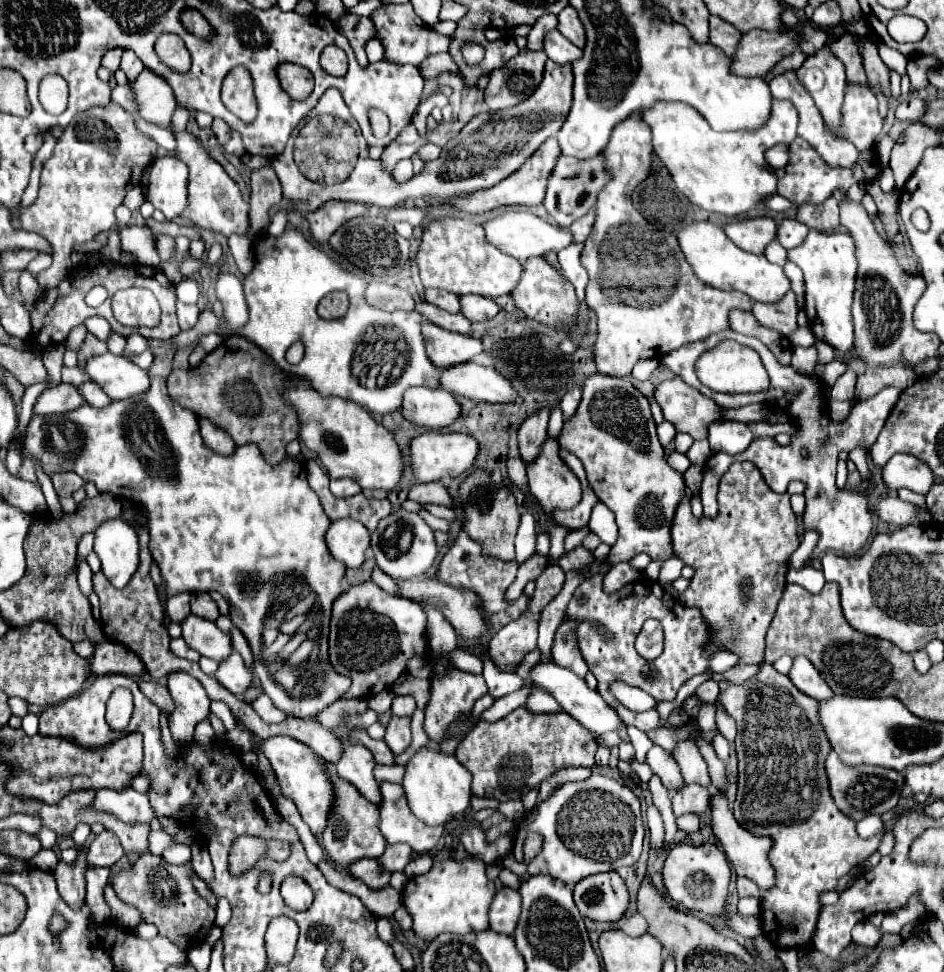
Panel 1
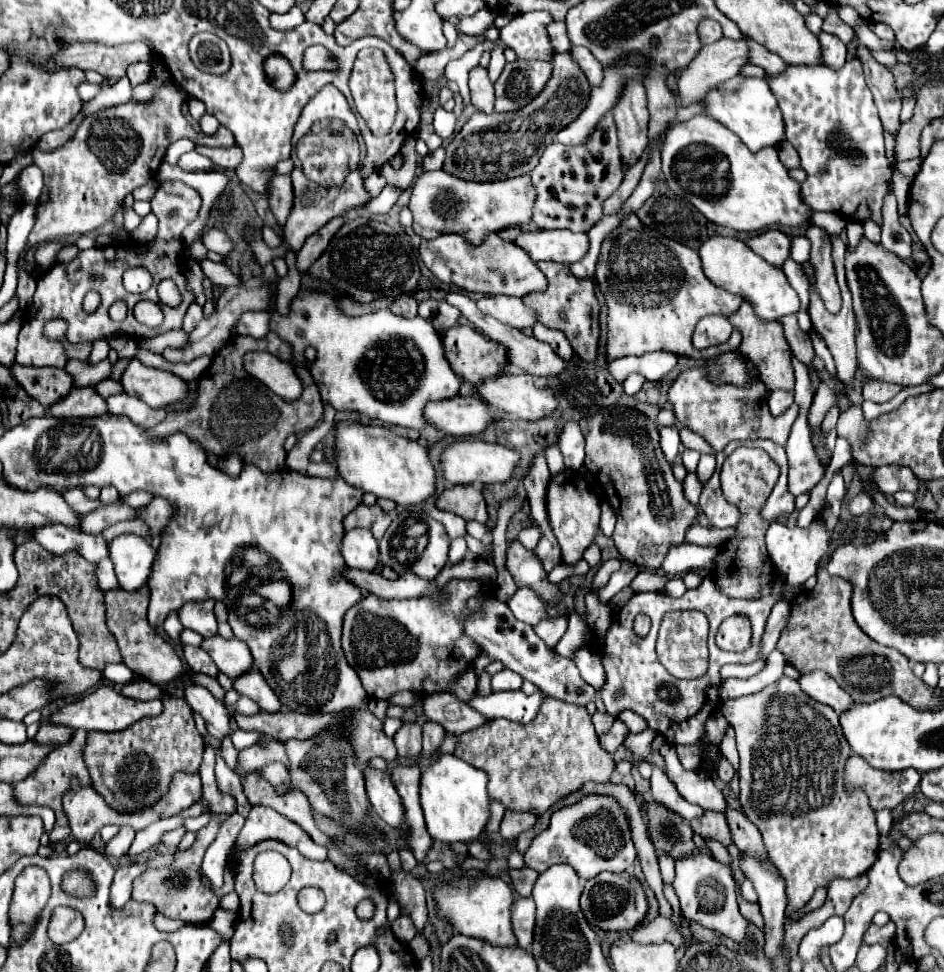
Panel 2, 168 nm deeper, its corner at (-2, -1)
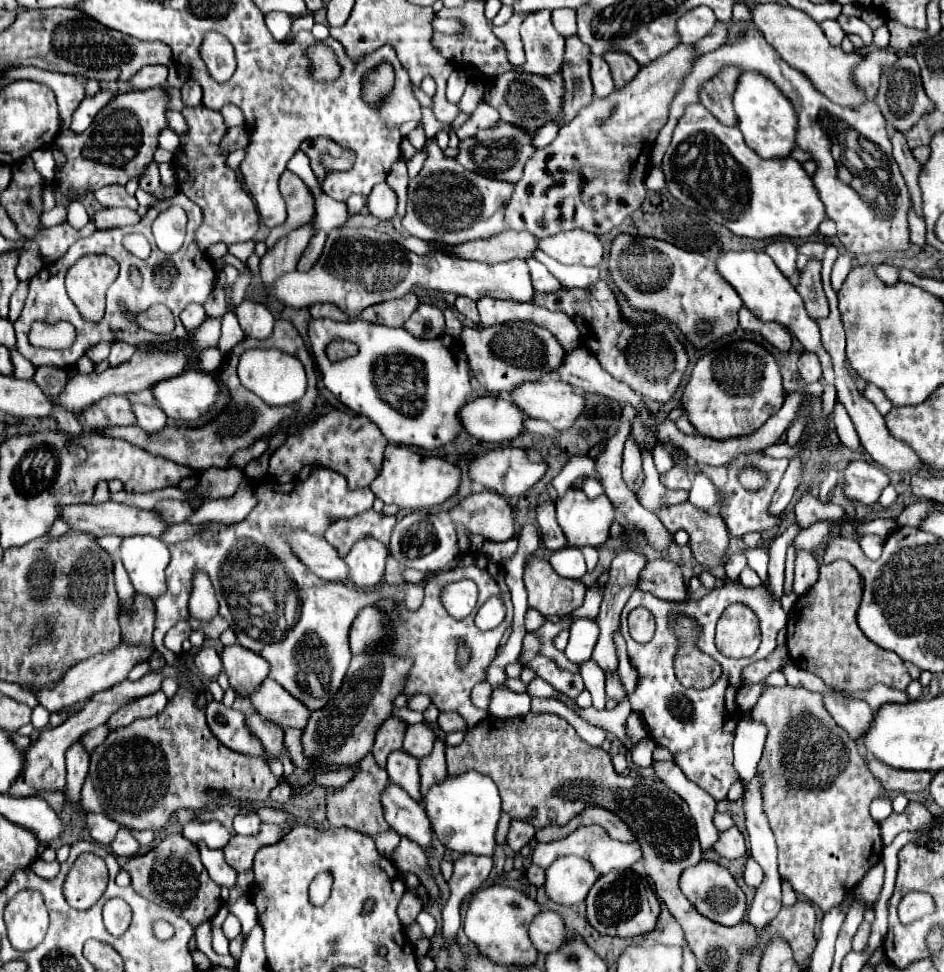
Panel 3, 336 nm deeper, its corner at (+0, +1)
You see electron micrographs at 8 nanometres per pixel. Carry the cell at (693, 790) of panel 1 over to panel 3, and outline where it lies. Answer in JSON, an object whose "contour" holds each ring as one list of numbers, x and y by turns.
{"contour":[[734,825,734,827,726,829,726,831,720,831,718,841,714,843,714,851,720,857,726,857,726,859,742,857,746,847,744,847,744,835,740,833,740,829]]}

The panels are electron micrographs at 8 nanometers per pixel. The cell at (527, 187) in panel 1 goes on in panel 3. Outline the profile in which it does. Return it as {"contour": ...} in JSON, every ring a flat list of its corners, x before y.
{"contour":[[428,139,426,141,426,161,422,171,418,173,416,179,410,181,408,185,408,211,402,219,404,229,424,241,440,241,446,245,462,245,468,241,476,241,476,239,490,239,494,235,500,235,506,229,506,221,504,221,504,211,506,211,506,201,512,197,514,191,514,183,508,181,498,181,498,179,488,179,476,173,470,173,468,169,460,167,460,163,456,163,456,159,444,157,442,149,438,147,436,139]]}

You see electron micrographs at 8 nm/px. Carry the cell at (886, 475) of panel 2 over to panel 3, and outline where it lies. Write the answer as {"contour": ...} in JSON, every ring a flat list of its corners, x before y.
{"contour":[[852,461,844,473,844,495,850,501,872,505,878,501,882,489,890,485,886,471,874,461]]}

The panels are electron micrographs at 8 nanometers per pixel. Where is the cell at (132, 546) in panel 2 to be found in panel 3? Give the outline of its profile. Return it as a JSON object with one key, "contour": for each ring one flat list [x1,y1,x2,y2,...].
{"contour":[[150,535,124,537,120,543,120,559,138,593,154,599,164,591,164,571,170,563,170,553,160,539]]}

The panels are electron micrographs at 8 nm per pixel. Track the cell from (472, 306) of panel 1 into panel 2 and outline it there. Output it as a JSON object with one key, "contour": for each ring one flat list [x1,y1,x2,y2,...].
{"contour":[[488,295,478,299,478,309,500,323,512,325,516,329,532,327,538,321,538,315,528,309,518,297,506,297,506,295]]}

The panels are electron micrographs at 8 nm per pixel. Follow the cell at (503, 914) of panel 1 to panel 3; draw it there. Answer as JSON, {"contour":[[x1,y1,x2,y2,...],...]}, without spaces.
{"contour":[[540,911,528,927,530,941,540,953,548,953,552,947,558,947,564,941,564,933,564,921,554,911]]}

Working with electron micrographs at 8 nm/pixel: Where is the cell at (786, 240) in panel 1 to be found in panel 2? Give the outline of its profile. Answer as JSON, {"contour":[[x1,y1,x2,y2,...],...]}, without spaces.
{"contour":[[794,237,792,239,792,255,794,261,798,263,806,263,810,257,810,241,806,237]]}

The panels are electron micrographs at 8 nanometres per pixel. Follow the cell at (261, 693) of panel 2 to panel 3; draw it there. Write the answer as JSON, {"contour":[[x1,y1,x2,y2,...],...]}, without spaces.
{"contour":[[264,679,260,687,248,695,248,699,256,713,280,727,302,729,310,715,310,711,298,699,294,699,272,679]]}

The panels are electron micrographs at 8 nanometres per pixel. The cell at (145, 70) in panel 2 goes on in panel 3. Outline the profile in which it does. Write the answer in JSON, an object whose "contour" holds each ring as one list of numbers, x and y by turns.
{"contour":[[148,65,142,67,130,81,130,89,150,89,150,87,158,87,158,85,166,85,166,77,168,77,168,69,164,65]]}

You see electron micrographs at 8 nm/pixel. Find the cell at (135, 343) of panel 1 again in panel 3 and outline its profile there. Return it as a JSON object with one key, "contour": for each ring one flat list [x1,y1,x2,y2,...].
{"contour":[[244,301,236,309,236,315,238,315,242,331,248,337,252,337,252,339,268,339,272,335,274,317,272,317,272,313,268,311,266,305]]}

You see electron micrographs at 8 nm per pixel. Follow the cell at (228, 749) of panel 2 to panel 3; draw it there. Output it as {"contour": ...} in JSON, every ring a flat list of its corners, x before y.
{"contour":[[182,685,158,717,136,719,128,727,110,731,106,741,94,751,94,781,86,781,84,787,84,799,94,803,94,809,90,811,104,813,116,823,138,831,156,831,168,823,176,809,202,809,208,803,216,801,216,795,210,797,204,793,206,787,212,787,216,791,226,789,232,797,242,801,266,801,270,797,270,791,276,787,276,783,280,783,280,777,270,771,268,763,262,757,238,755,236,751,228,751,228,747,224,747,212,735,206,725,204,709,198,709,194,701,194,691]]}

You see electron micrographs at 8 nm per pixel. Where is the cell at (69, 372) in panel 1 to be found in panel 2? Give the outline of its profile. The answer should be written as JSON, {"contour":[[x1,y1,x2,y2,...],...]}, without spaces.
{"contour":[[106,379,106,381,100,381,96,387,94,387,98,393,102,393,102,397,110,397,114,393,120,393,124,391,122,385,118,381,112,381,112,379]]}

